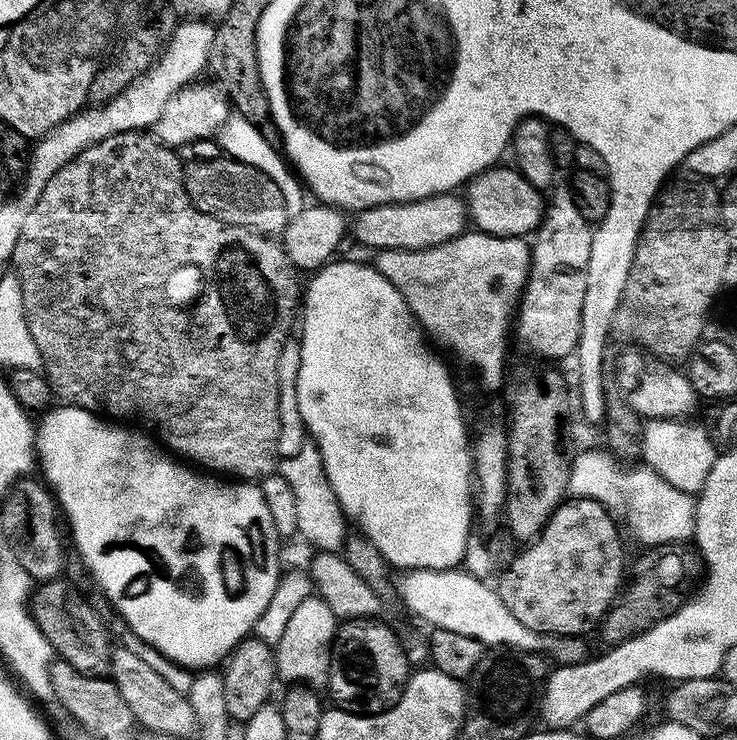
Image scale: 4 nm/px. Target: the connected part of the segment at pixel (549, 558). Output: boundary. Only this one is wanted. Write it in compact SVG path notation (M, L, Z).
M568 498L560 504L552 516L546 521L540 535L527 545L525 552L520 552L512 560L512 565L504 572L498 583L498 591L502 602L506 602L506 610L535 632L543 632L545 636L583 637L603 621L604 615L616 602L626 580L626 564L624 568L624 544L620 541L617 521L608 509L597 500L581 500Z

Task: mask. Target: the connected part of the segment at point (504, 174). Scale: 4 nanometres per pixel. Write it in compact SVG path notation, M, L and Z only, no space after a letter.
M493 166L472 177L466 185L466 203L471 223L491 236L528 238L540 227L546 200L541 189L535 188L515 167Z

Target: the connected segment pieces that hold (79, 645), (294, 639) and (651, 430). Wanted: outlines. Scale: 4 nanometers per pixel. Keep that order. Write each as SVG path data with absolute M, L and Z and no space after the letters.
M57 579L50 580L41 583L33 591L30 601L32 617L38 622L42 634L46 634L46 642L50 642L53 653L59 659L65 660L70 666L74 666L74 670L78 670L87 676L104 676L109 671L114 649L114 642L108 637L109 629L99 620L98 614L93 610L90 602L83 594L73 590L67 583L64 583L65 585L60 583Z
M315 594L306 598L294 610L290 622L286 622L286 630L282 638L274 645L276 654L276 671L281 681L288 680L292 684L307 684L309 688L323 689L328 683L330 662L332 661L332 643L336 640L338 621L334 610L326 606L326 602Z
M649 419L642 428L641 457L643 463L666 478L676 489L689 494L699 493L718 455L718 449L701 425L681 419Z

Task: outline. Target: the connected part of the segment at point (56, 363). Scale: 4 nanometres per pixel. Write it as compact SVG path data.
M144 130L139 132L119 132L106 137L102 142L98 142L86 150L82 150L69 164L62 166L62 170L58 170L54 174L54 178L50 178L50 182L42 190L38 202L34 202L34 210L30 210L30 214L26 214L26 222L22 222L22 230L18 234L18 242L14 246L14 254L10 264L14 269L14 275L19 278L22 286L22 302L26 310L26 322L30 326L30 334L34 334L34 346L38 346L38 354L42 354L42 362L44 363L42 371L48 377L48 384L52 387L57 401L74 408L85 408L87 412L97 413L101 417L111 418L116 422L127 422L129 425L139 426L145 433L155 437L169 453L175 454L193 465L201 464L201 466L196 466L207 470L209 473L223 474L225 477L235 478L240 482L261 482L277 471L277 461L281 458L278 450L278 430L280 429L280 415L278 414L278 357L282 354L284 343L293 335L292 319L295 316L297 319L298 316L298 305L302 300L302 280L300 284L299 278L296 277L299 276L298 270L285 254L283 243L277 242L273 237L264 236L261 232L227 224L210 214L202 214L202 210L195 208L186 194L184 164L176 156L179 155L173 149L167 148L166 145L156 139L155 135Z

